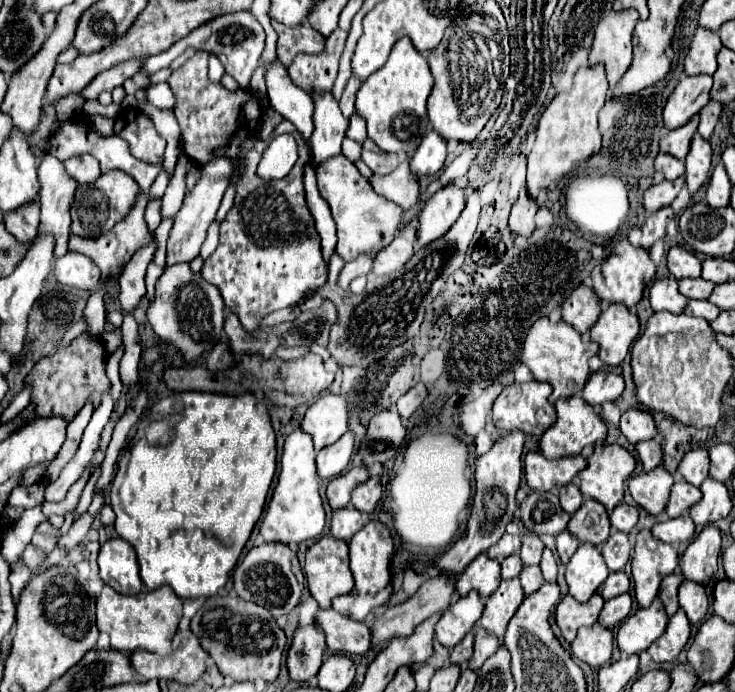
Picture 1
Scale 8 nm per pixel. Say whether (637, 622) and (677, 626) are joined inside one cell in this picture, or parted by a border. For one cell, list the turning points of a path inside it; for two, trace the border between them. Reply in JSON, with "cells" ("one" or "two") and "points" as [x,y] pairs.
{"cells":"two","points":[[647,651],[650,648],[650,645],[653,645],[654,641],[656,641],[656,639],[659,639],[664,634],[669,618]]}

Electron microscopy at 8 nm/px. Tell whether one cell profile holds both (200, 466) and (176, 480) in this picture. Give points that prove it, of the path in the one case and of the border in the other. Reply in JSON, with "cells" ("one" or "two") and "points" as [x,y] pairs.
{"cells":"one","points":[[190,467]]}

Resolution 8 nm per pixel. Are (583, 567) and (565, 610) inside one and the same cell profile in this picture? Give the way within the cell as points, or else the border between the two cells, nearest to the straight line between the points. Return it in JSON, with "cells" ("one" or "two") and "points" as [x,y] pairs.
{"cells":"two","points":[[569,594],[576,601],[585,603],[597,592]]}

